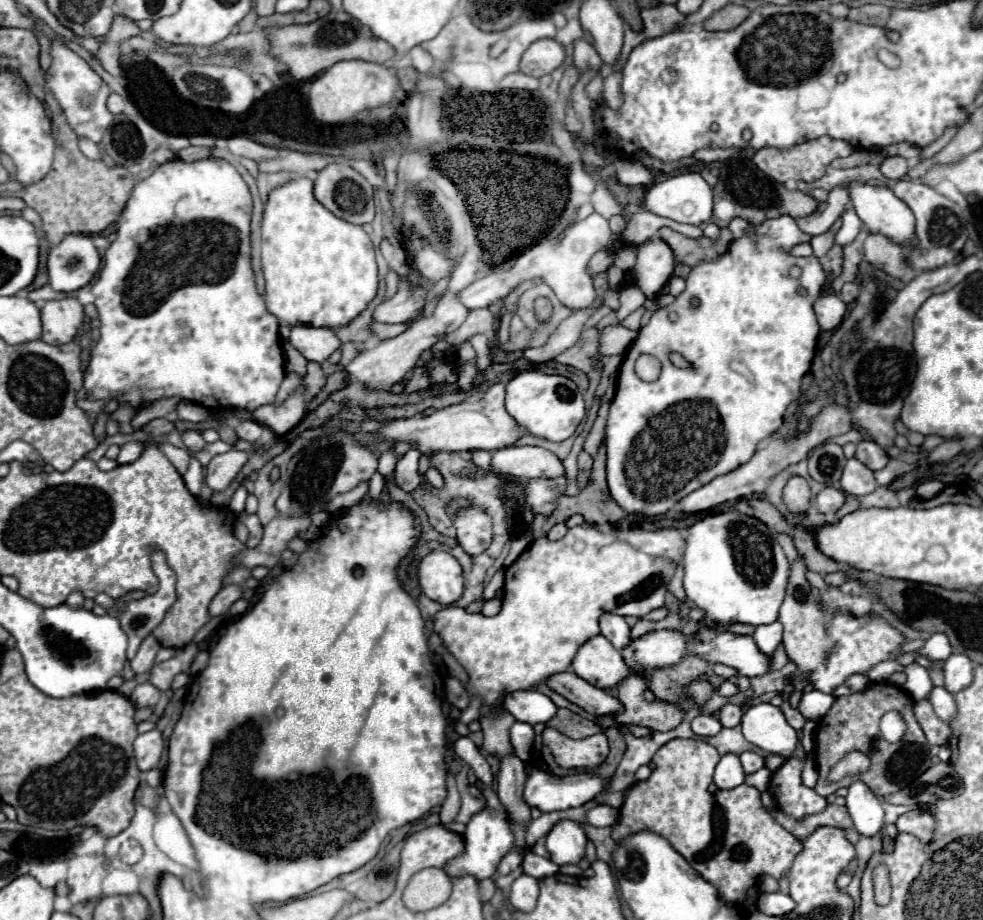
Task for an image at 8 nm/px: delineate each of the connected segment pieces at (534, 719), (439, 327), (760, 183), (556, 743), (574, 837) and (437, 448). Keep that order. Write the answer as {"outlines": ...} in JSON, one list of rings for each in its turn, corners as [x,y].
{"outlines":[[[[536,689],[514,691],[514,693],[506,695],[504,709],[508,713],[512,713],[516,721],[524,721],[530,725],[548,723],[558,711],[558,707],[552,703],[552,699]]],[[[470,263],[460,265],[454,271],[454,275],[450,279],[450,285],[446,289],[446,295],[440,299],[440,303],[436,305],[434,313],[428,315],[428,317],[424,315],[424,317],[412,321],[412,325],[402,335],[392,337],[392,339],[386,339],[376,349],[362,351],[360,355],[356,355],[356,359],[346,365],[346,371],[348,371],[350,379],[352,381],[364,381],[370,389],[390,389],[394,383],[402,381],[404,375],[416,367],[416,363],[418,363],[418,359],[420,359],[420,355],[424,351],[432,349],[434,343],[442,341],[448,333],[456,331],[462,325],[462,321],[468,315],[468,309],[458,301],[456,295],[458,295],[458,291],[462,291],[464,287],[468,287],[474,279],[476,279],[474,277],[474,265],[470,265]]],[[[734,157],[722,163],[718,183],[714,185],[714,215],[712,221],[718,227],[726,227],[730,219],[742,217],[748,223],[762,223],[764,219],[774,219],[780,215],[792,215],[800,219],[816,211],[818,203],[802,191],[790,191],[782,183],[772,181],[762,171],[756,171],[756,165],[748,157]]],[[[544,729],[542,739],[550,747],[550,751],[554,753],[556,763],[564,769],[596,769],[608,755],[608,739],[604,733],[598,733],[598,735],[592,735],[586,739],[570,739],[556,729]]],[[[560,821],[546,837],[546,849],[556,865],[578,865],[586,851],[586,833],[576,821]]],[[[504,384],[490,385],[480,397],[466,399],[458,405],[444,407],[434,411],[432,415],[424,417],[410,417],[410,419],[396,419],[390,425],[380,429],[380,435],[390,441],[408,441],[416,443],[424,455],[442,453],[442,451],[472,451],[472,449],[486,449],[496,451],[514,445],[522,437],[522,429],[516,419],[504,407]]]]}

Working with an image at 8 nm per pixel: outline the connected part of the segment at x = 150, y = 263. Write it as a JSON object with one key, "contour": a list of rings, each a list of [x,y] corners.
{"contour":[[[206,157],[192,163],[184,161],[180,163],[180,171],[184,171],[184,195],[180,195],[180,203],[176,203],[176,211],[172,211],[172,219],[168,219],[168,223],[160,223],[160,227],[148,227],[148,231],[144,231],[144,227],[136,227],[136,223],[128,223],[128,215],[122,215],[118,221],[116,241],[106,251],[104,267],[92,285],[92,293],[96,297],[94,303],[100,313],[100,339],[92,349],[90,365],[84,373],[84,387],[90,393],[90,399],[114,397],[118,403],[130,403],[132,407],[148,407],[158,399],[178,395],[184,401],[194,401],[208,409],[236,407],[236,409],[254,411],[260,405],[274,401],[278,387],[284,379],[284,355],[280,347],[280,333],[276,335],[280,327],[278,319],[272,313],[268,313],[264,305],[264,297],[258,293],[254,283],[252,257],[250,257],[252,195],[238,169],[224,159]]]}

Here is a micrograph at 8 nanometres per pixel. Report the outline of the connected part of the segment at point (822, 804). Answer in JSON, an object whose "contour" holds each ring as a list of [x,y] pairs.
{"contour":[[[788,757],[782,763],[782,767],[772,773],[768,785],[768,791],[772,793],[776,807],[796,821],[820,813],[828,805],[826,797],[820,797],[814,789],[802,783],[802,767],[804,767],[804,759]]]}

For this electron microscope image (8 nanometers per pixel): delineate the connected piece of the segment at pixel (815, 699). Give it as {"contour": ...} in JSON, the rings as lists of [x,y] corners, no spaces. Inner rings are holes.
{"contour":[[[804,691],[802,697],[800,697],[800,703],[798,703],[798,711],[810,719],[810,721],[816,721],[820,719],[822,715],[826,715],[826,711],[832,707],[834,703],[834,695],[826,695],[822,691]]]}

